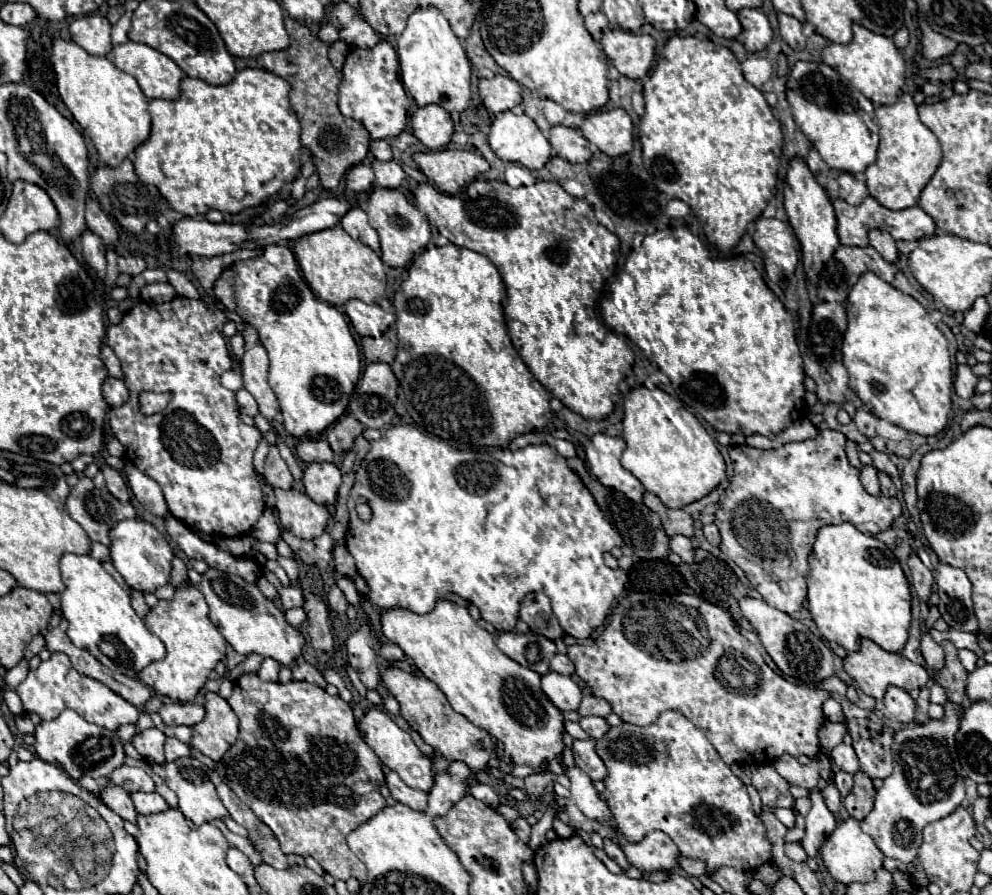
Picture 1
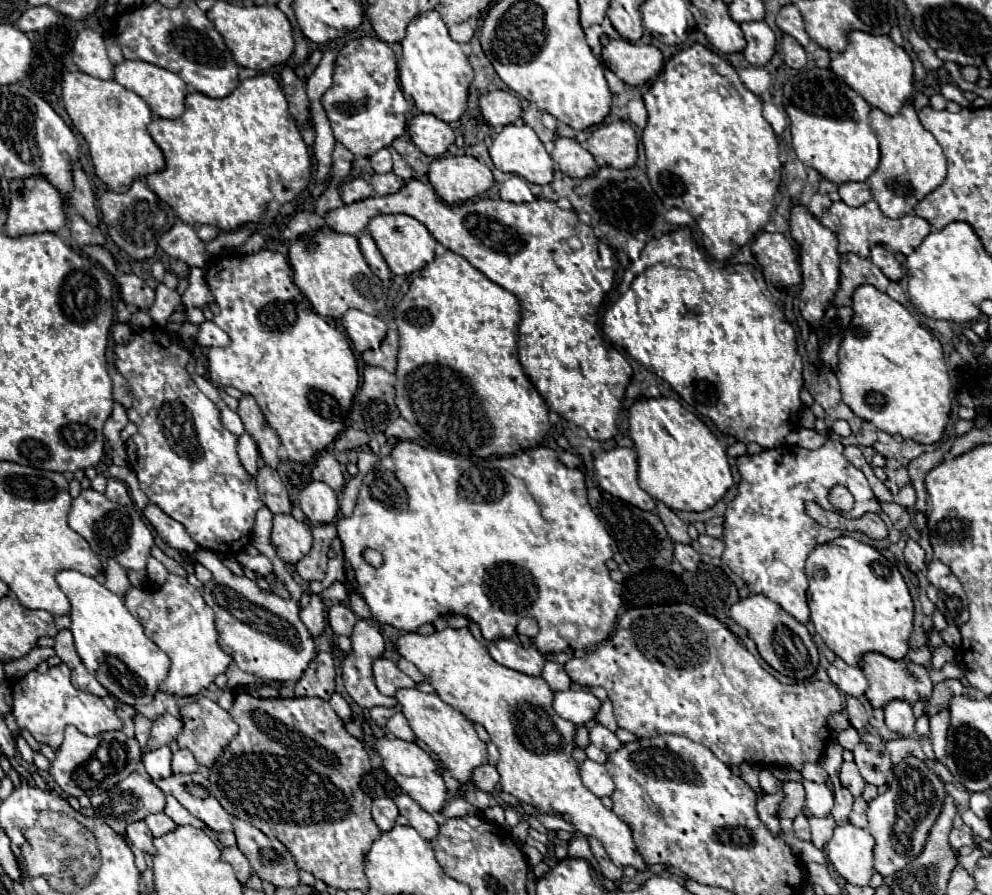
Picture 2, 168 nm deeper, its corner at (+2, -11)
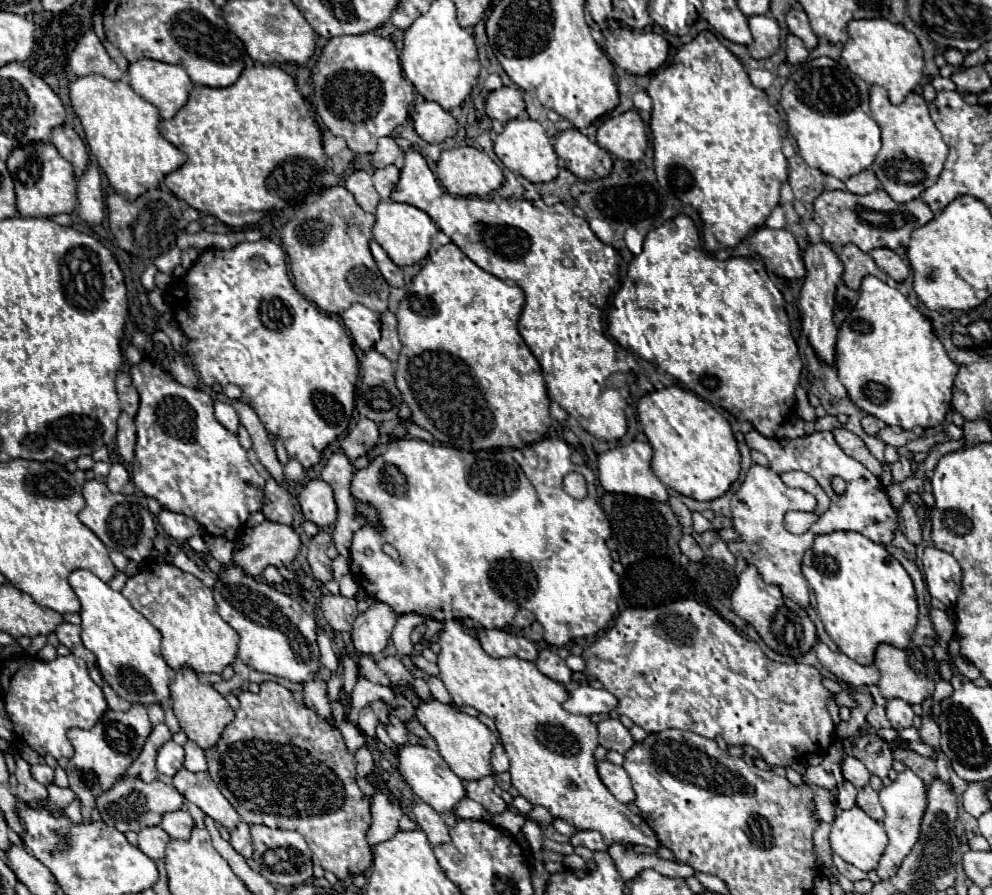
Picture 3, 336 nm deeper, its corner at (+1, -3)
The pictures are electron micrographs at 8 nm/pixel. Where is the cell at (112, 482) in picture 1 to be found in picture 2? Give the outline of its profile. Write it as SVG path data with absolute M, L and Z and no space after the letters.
M109 478L107 480L107 490L105 490L105 496L117 504L131 504L131 496L129 496L129 490L127 486L121 482L121 480L115 480L115 478Z

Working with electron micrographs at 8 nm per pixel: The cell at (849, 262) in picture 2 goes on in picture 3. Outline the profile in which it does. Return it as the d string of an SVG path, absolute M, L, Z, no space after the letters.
M846 244L840 252L840 260L844 264L844 284L852 290L858 290L860 288L860 280L868 274L880 278L880 280L888 280L888 276L876 266L876 262L872 260L870 254L862 252L856 244Z

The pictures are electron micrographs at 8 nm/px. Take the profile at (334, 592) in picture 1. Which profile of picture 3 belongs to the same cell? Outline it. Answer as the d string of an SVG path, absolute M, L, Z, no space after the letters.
M326 594L322 598L322 614L336 632L350 632L356 616L360 612L356 608L356 598Z

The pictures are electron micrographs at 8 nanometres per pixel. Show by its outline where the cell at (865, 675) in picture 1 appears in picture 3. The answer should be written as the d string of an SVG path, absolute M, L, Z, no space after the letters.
M880 644L876 648L874 666L880 670L880 682L878 682L880 694L884 698L902 698L908 704L920 704L926 696L934 694L934 684L940 678L938 664L934 660L932 648L928 646L922 648L910 646L908 650L900 650L890 644Z

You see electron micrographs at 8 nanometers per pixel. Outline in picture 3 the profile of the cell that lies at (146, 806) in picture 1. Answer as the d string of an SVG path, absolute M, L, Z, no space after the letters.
M176 810L176 812L166 812L162 816L160 826L168 832L170 838L186 840L186 836L190 836L194 822L192 822L192 816L188 814L188 810Z

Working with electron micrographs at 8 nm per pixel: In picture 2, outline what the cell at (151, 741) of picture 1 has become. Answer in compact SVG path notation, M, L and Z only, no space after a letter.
M163 746L163 748L151 750L149 754L143 754L143 766L153 780L169 778L173 774L173 770L171 770L171 750L167 746Z

